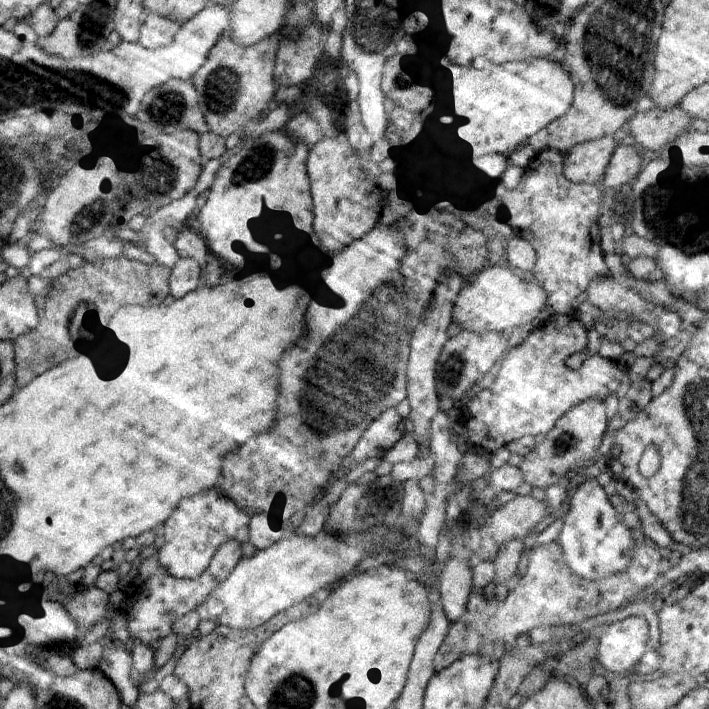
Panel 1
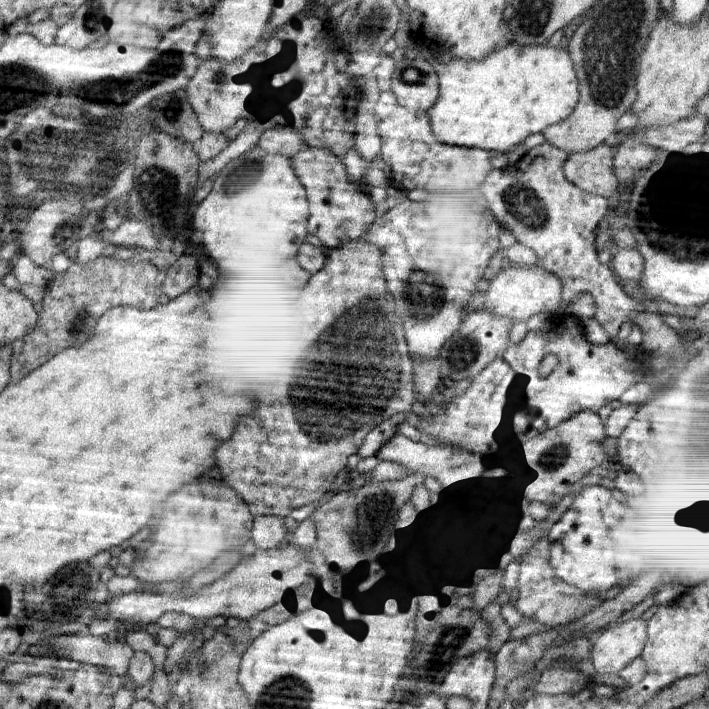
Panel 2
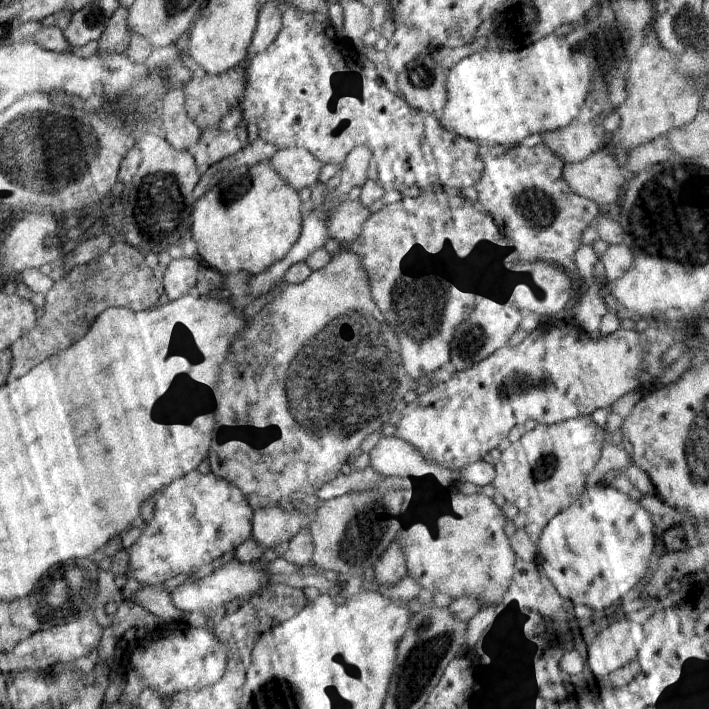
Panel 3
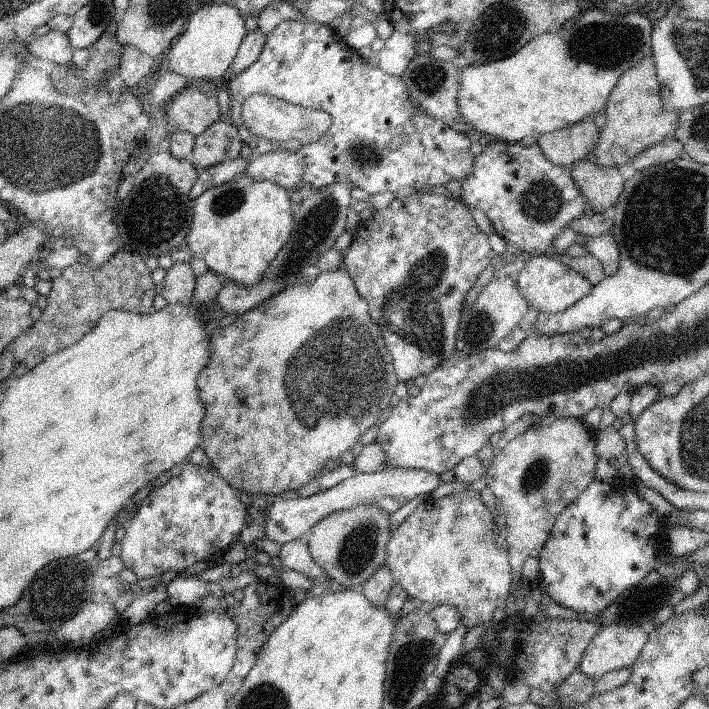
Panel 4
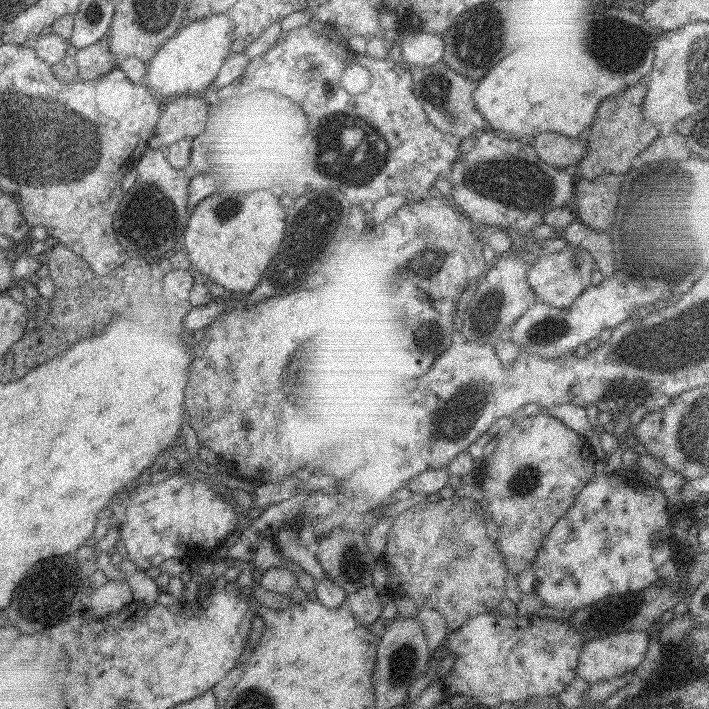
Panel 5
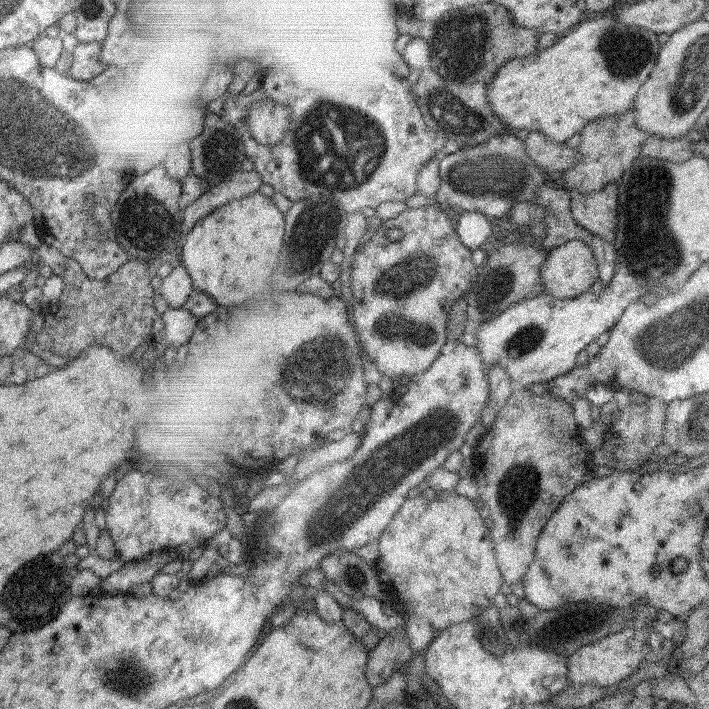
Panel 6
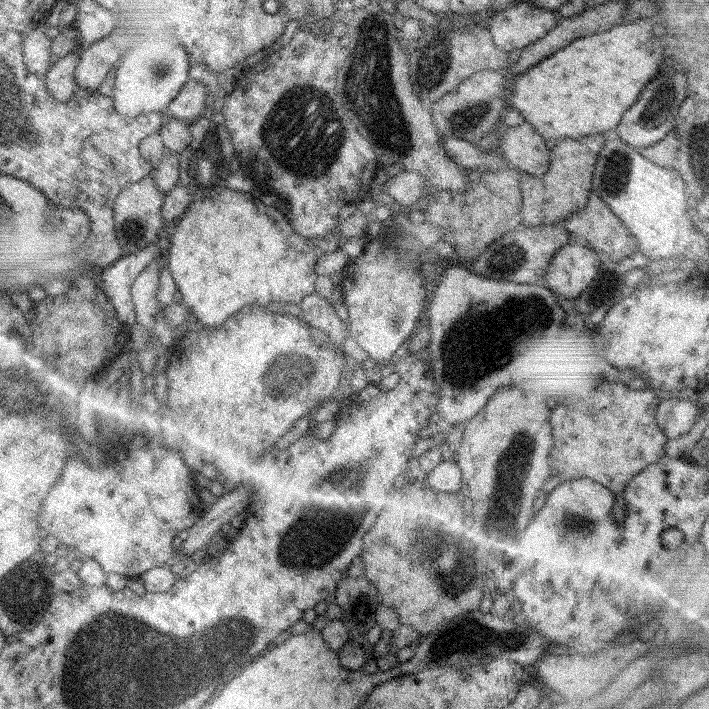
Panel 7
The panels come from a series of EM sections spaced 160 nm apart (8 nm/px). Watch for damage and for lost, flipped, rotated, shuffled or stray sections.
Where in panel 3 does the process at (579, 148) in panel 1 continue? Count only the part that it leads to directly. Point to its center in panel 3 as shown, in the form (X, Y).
(599, 177)

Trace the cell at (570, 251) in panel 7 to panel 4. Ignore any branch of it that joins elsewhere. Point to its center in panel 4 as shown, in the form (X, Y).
(547, 286)

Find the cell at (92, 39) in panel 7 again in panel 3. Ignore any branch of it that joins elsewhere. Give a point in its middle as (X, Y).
(89, 24)

